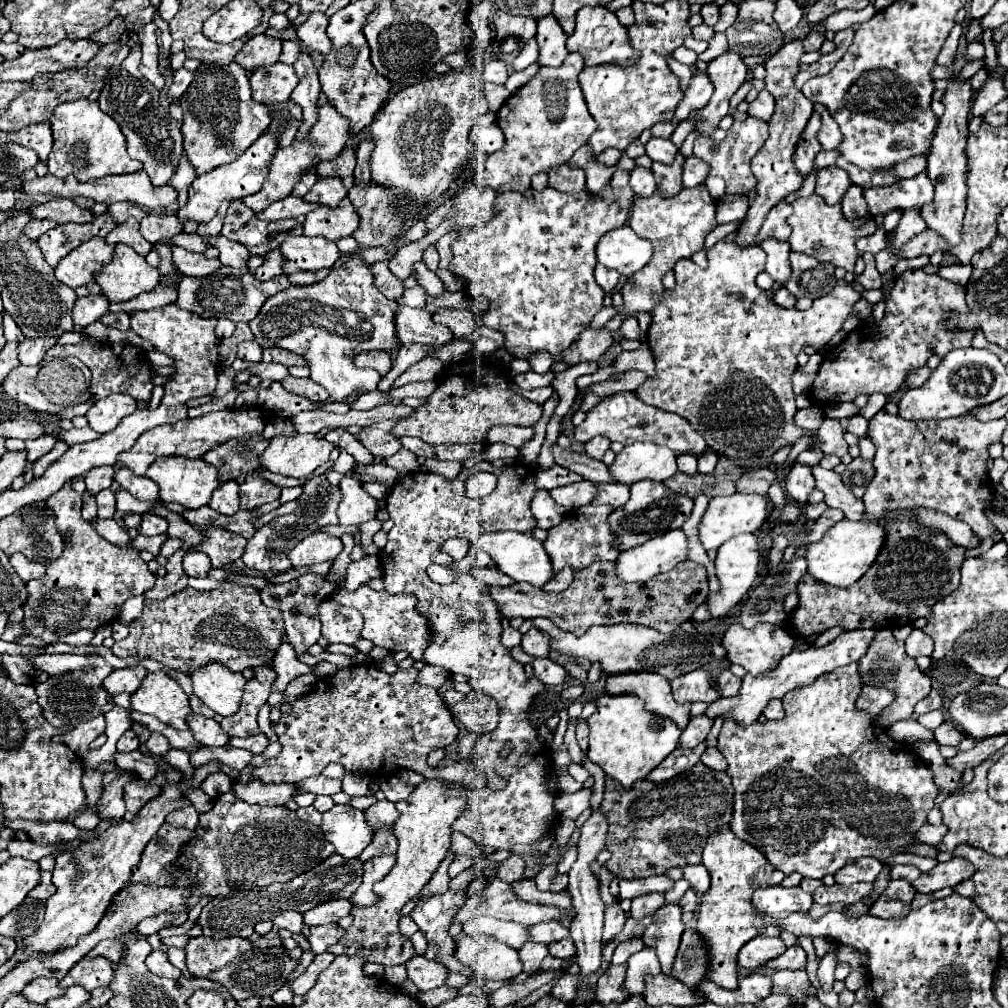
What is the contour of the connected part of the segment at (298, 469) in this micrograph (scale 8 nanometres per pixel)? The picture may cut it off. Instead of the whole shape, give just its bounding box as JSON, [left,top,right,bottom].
[260,433,336,479]

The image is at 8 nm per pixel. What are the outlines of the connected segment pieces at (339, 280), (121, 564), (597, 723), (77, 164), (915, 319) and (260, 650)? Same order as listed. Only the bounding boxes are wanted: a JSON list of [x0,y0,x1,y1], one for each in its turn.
[[249,247,398,410],[22,483,156,645],[588,695,680,789],[48,99,142,183],[812,269,972,403],[112,579,284,673]]

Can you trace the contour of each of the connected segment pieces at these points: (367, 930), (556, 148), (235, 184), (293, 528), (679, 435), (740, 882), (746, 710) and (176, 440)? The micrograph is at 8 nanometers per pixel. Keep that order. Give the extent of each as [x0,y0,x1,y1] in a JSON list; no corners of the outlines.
[[328,777,468,965],[476,53,596,193],[178,109,288,223],[242,477,340,573],[574,391,708,457],[696,825,784,989],[706,629,876,725],[114,407,264,475]]

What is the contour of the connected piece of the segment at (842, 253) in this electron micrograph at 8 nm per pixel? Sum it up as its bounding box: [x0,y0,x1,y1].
[788,195,874,271]

